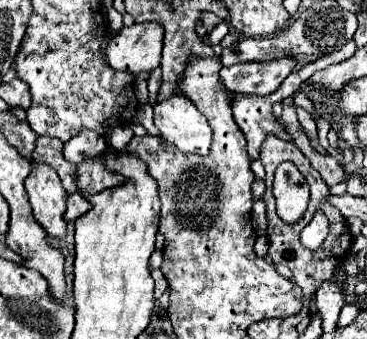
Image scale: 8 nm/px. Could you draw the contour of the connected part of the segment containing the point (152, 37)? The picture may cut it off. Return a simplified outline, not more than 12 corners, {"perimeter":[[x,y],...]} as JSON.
{"perimeter":[[161,23],[123,27],[107,47],[115,71],[159,67]]}

